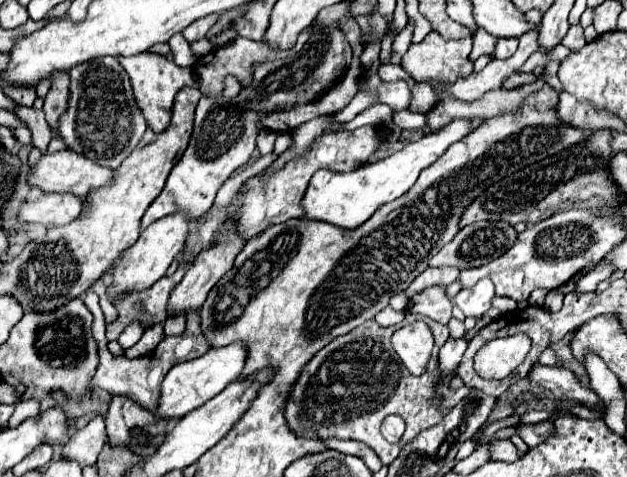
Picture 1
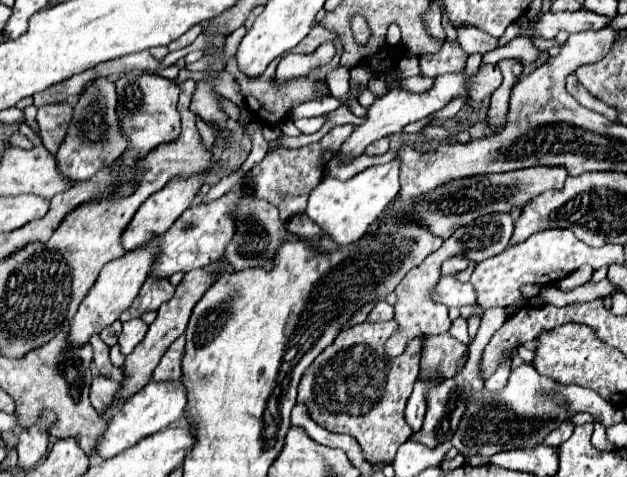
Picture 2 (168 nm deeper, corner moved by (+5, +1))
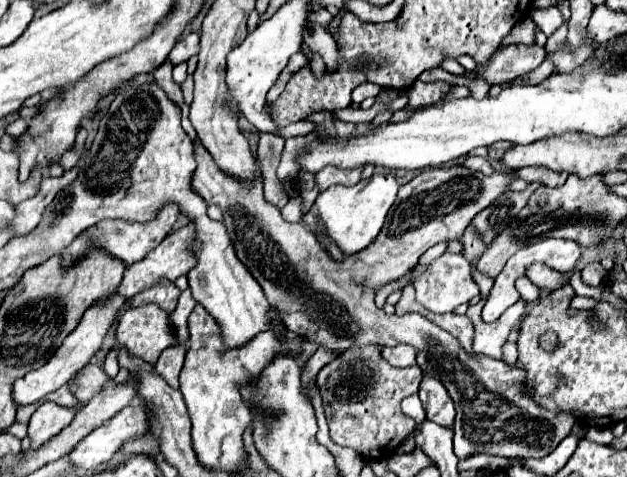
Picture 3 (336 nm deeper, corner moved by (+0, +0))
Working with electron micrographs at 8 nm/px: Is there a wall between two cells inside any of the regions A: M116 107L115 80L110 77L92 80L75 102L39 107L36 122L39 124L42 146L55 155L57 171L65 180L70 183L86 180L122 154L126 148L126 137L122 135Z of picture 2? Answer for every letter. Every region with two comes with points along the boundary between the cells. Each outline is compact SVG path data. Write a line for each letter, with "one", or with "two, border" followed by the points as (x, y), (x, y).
A: two, border (73, 102), (73, 112), (67, 128), (67, 134), (55, 155)

